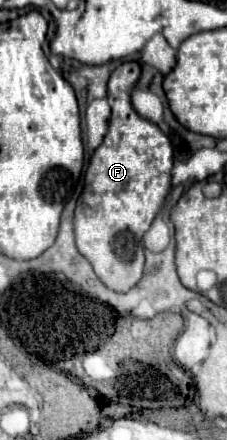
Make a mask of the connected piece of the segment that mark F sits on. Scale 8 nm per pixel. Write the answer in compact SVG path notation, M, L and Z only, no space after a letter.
M123 63L109 79L109 131L91 157L85 187L75 209L77 251L113 291L129 291L139 283L145 263L141 239L171 189L173 146L155 123L139 117L131 107L131 91L139 79L139 71L139 63Z

